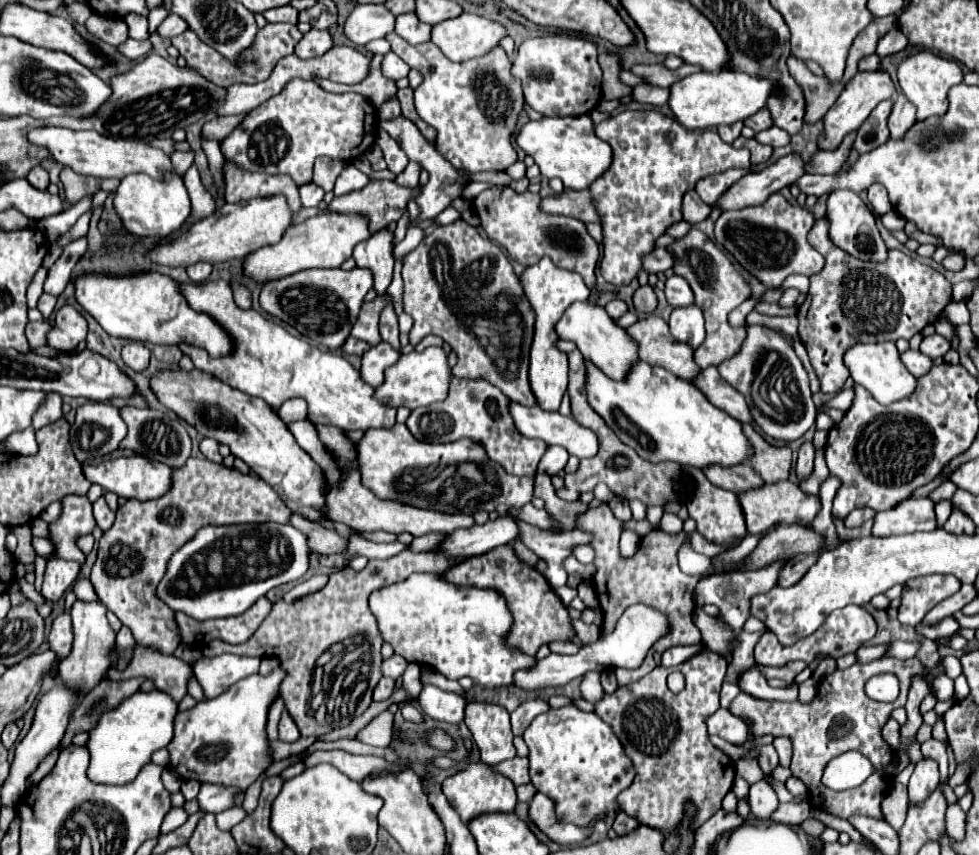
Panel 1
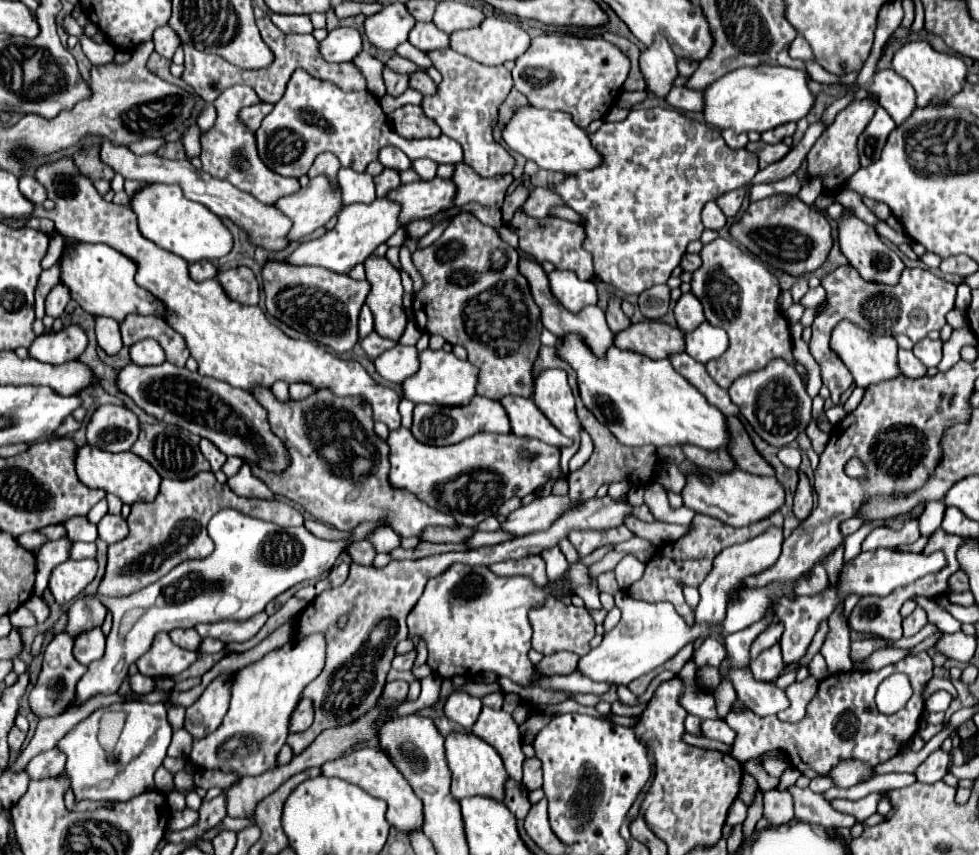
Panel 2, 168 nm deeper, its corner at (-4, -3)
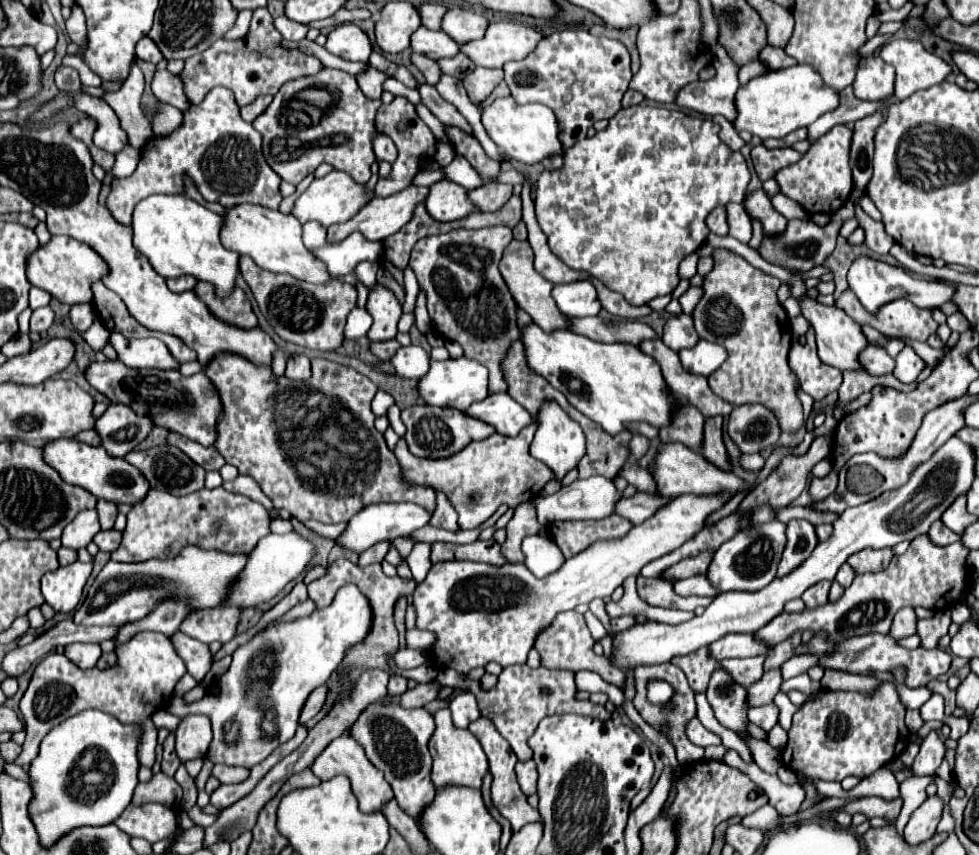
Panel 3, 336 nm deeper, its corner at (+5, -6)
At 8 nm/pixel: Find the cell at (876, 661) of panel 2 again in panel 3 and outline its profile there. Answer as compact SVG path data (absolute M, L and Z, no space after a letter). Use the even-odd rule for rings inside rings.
M941 609L935 613L935 617L921 619L919 621L919 637L921 637L921 647L933 649L943 635L947 635L947 629L951 625L951 611Z

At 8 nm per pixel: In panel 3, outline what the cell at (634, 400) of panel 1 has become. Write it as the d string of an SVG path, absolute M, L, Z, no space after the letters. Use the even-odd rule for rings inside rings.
M535 323L521 329L521 343L529 369L545 377L575 409L599 423L609 435L621 433L627 421L647 421L655 427L669 425L675 401L667 393L657 361L641 353L639 347L629 343L597 343L567 329L545 333Z

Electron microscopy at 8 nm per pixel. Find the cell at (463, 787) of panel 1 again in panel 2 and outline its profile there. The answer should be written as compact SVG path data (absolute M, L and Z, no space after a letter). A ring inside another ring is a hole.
M454 732L446 738L446 762L452 772L452 788L450 790L456 800L470 798L470 796L486 796L496 802L504 802L504 786L510 776L504 770L504 764L500 760L498 752L490 744L486 744L478 736Z

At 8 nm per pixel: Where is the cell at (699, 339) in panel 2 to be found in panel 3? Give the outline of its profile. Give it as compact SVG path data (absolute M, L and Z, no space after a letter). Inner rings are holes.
M701 339L693 349L679 351L679 357L683 361L683 367L689 373L709 377L727 359L727 351L717 343L709 343L709 341Z

